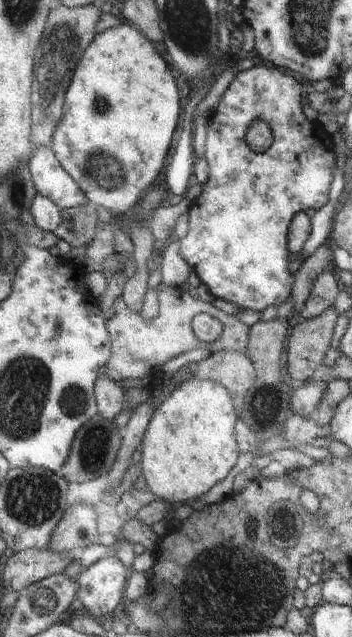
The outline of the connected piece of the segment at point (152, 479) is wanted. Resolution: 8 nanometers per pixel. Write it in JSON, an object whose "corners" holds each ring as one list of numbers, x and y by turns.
{"corners":[[193,378,176,386,154,410,140,444,140,472,156,498,161,496,163,500,180,506,201,498,201,494,223,480,239,458,238,442,235,442,235,423,238,417,230,392,219,381]]}

